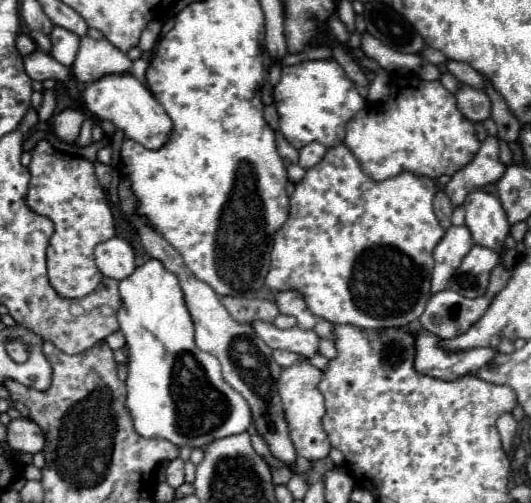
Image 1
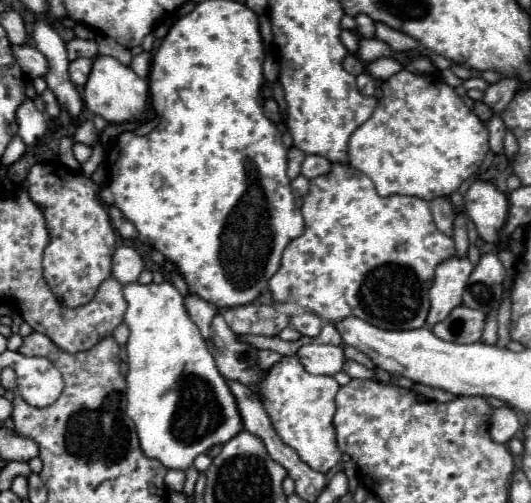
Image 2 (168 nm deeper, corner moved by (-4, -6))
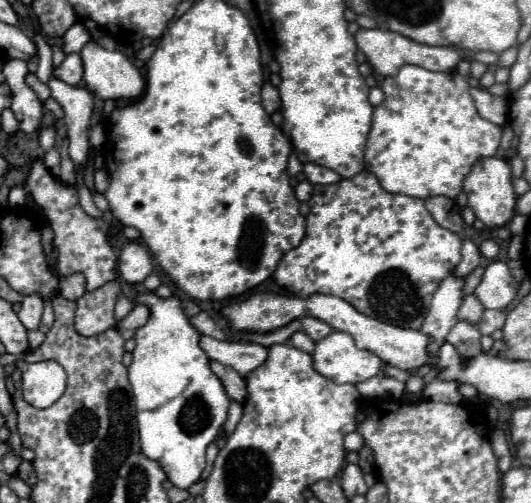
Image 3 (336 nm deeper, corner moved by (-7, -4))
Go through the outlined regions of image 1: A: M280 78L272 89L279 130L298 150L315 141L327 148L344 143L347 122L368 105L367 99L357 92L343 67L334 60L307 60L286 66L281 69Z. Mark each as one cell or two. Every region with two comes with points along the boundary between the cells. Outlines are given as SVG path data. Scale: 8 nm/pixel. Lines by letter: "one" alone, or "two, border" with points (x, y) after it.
A: one

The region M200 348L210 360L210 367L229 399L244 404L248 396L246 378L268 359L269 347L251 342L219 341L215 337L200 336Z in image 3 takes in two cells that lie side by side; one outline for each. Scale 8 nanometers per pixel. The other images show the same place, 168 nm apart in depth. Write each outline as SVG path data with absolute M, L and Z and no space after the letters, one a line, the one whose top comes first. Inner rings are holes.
M206 335L200 336L200 348L211 360L232 367L245 379L253 369L266 362L269 352L269 347L259 343L219 341Z
M210 360L210 367L220 379L221 384L224 385L225 393L229 395L229 399L244 404L248 396L246 379L232 367L218 361Z

